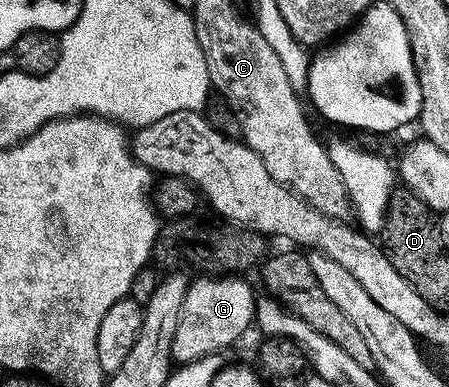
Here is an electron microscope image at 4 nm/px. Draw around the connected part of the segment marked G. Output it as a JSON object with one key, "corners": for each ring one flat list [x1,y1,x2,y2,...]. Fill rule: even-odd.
{"corners":[[235,274,222,276,199,276,190,283,185,292,185,304,181,304,181,321,177,324,177,332,173,335,173,348,171,357,176,363,182,364,201,360,201,356,218,354,226,351,226,346,231,346,247,329,252,329,255,321,255,307,257,297,255,290,246,282,246,277]]}

